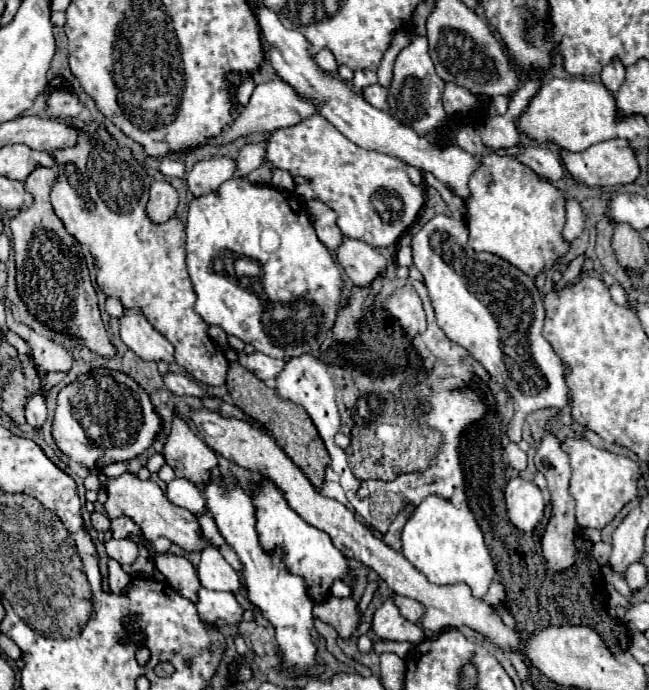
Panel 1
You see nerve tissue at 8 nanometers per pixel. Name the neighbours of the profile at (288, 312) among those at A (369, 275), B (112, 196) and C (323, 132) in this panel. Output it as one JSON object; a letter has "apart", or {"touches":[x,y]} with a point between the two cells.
{"A":{"touches":[336,260]},"B":{"touches":[190,278]},"C":{"touches":[299,198]}}

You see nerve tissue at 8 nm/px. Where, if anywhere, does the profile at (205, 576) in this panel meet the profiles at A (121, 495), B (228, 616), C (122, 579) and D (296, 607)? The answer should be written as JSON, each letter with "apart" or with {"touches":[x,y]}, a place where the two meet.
{"A":{"touches":[207,547]},"B":{"touches":[217,590]},"C":"apart","D":{"touches":[241,581]}}

